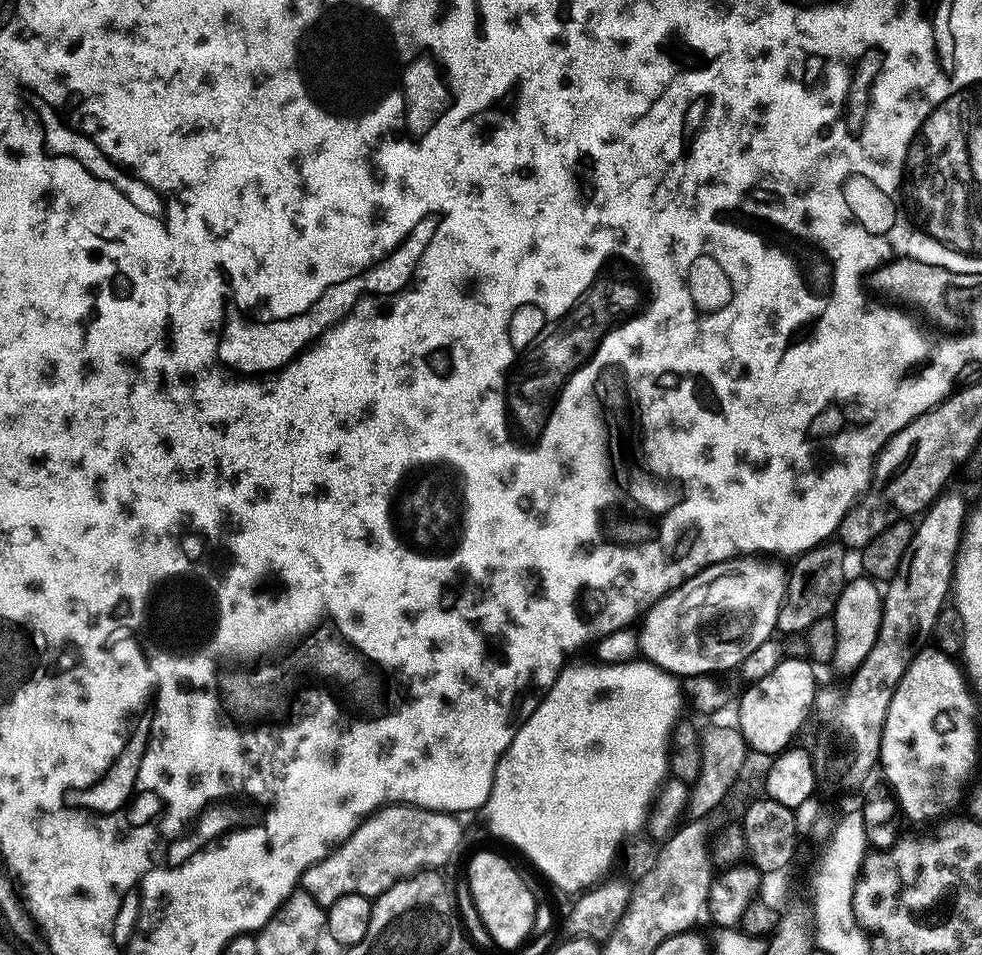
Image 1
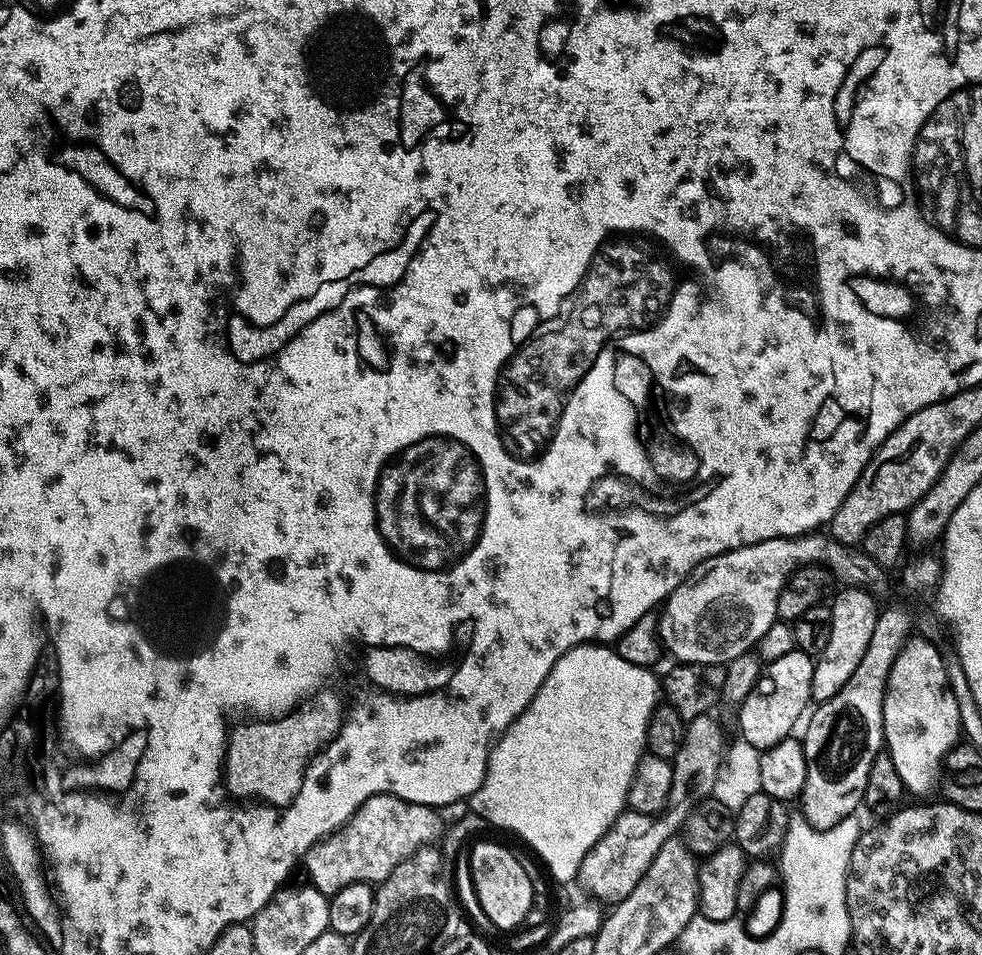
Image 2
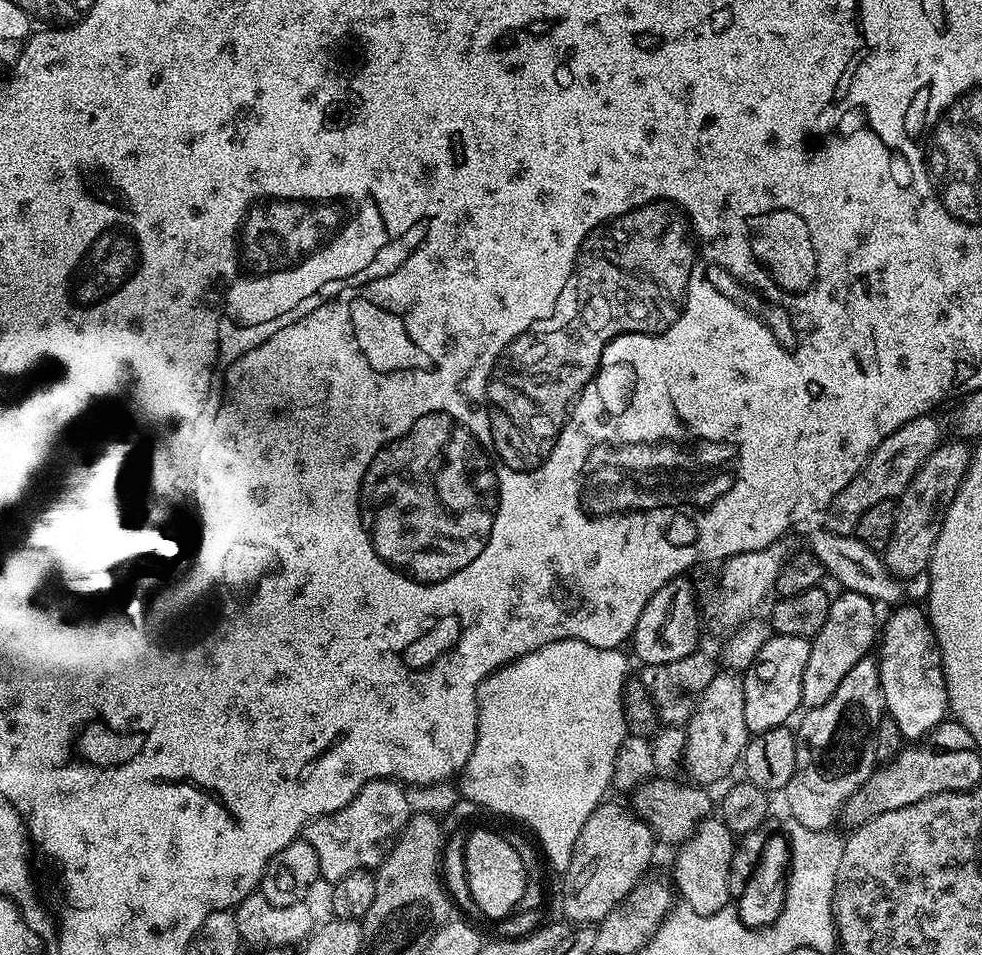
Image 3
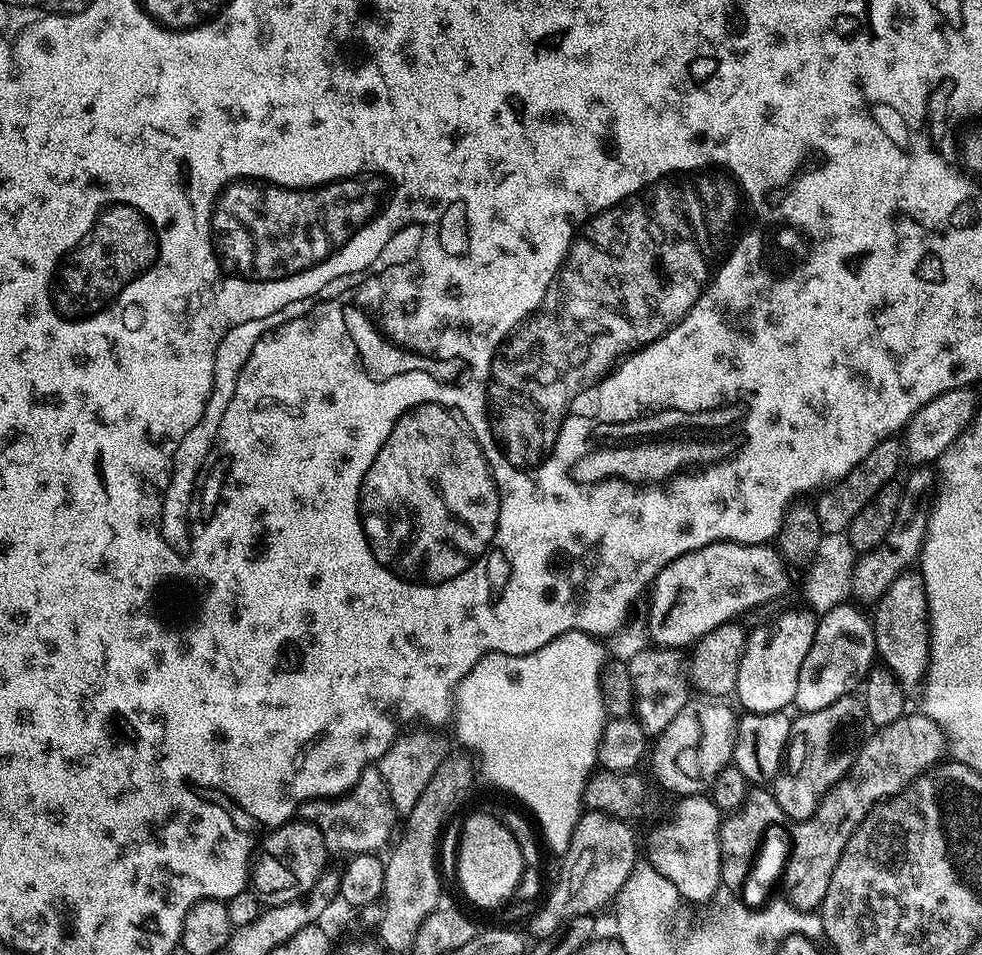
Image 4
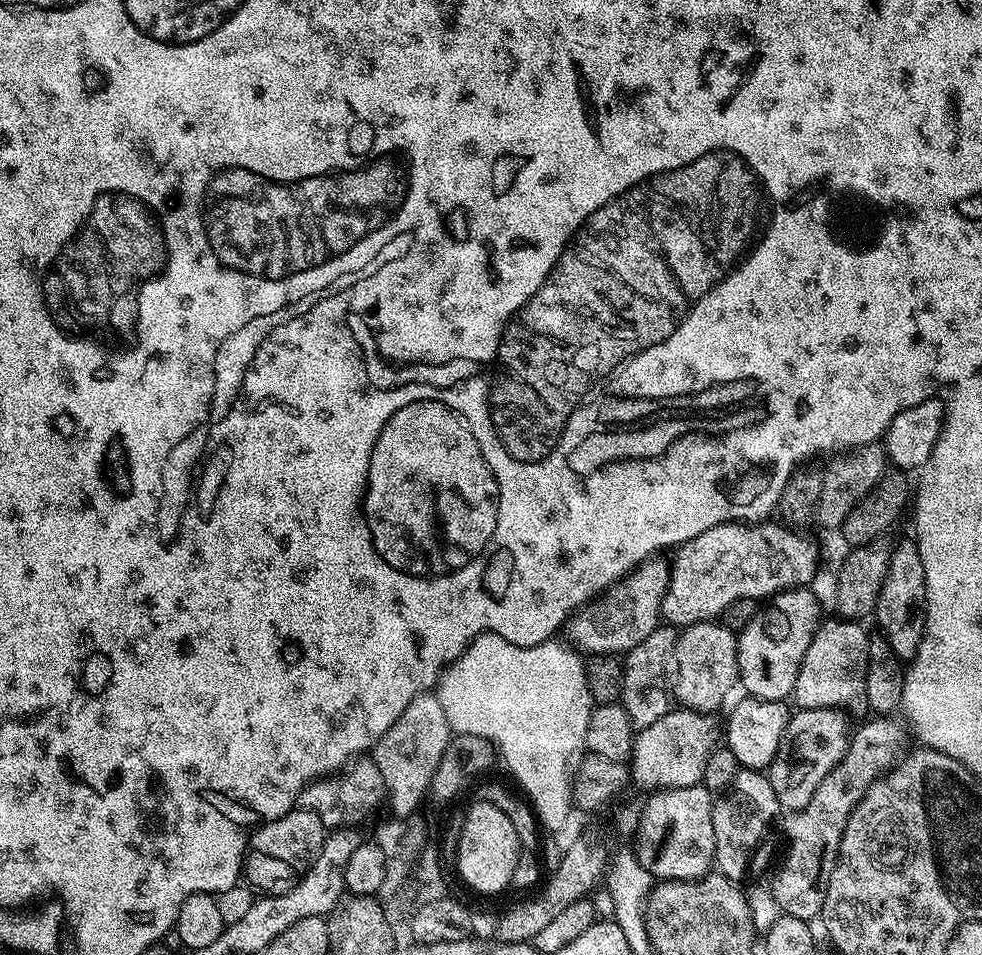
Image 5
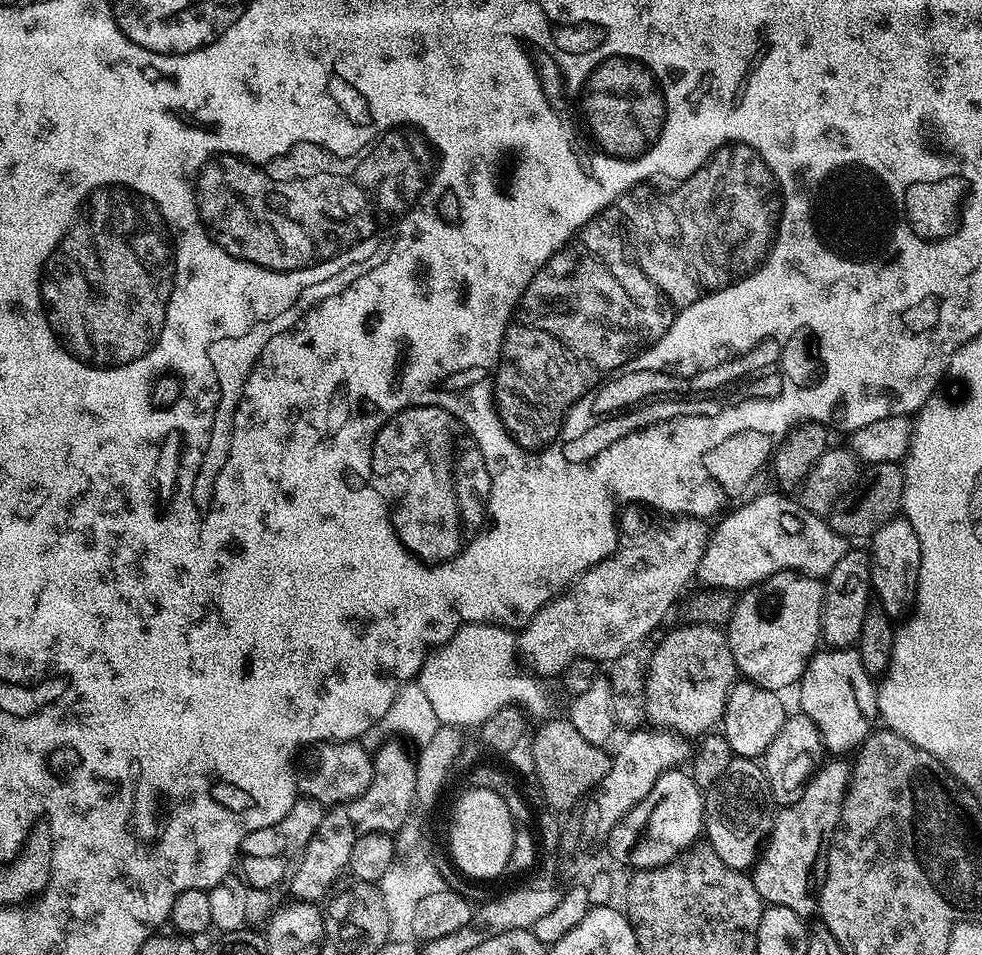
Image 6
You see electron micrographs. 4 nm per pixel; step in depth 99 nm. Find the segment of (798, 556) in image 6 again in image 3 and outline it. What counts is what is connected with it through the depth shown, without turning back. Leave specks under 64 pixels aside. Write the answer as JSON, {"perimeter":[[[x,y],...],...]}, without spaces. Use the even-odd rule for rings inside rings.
{"perimeter":[[[677,578],[662,586],[662,590],[658,590],[658,594],[646,602],[646,610],[642,610],[638,626],[634,626],[632,631],[630,645],[641,665],[678,662],[678,658],[686,658],[686,654],[697,651],[700,632],[702,621],[698,615],[697,593],[692,593],[688,578]]]}

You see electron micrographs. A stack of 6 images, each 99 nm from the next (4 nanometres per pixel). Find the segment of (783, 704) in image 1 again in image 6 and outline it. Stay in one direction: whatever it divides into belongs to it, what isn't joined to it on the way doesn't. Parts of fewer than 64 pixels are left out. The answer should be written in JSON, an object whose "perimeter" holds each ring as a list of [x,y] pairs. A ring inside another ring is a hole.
{"perimeter":[[[779,572],[760,584],[743,589],[739,593],[733,616],[726,625],[728,645],[734,654],[737,673],[771,692],[783,693],[784,688],[790,687],[791,684],[793,687],[806,670],[808,659],[818,651],[818,645],[821,643],[820,619],[823,605],[823,583],[817,577],[803,576],[800,572]]]}

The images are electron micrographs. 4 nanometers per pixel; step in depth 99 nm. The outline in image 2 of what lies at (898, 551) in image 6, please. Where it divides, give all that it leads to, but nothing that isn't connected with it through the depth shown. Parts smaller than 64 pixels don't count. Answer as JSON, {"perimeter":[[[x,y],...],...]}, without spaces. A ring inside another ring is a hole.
{"perimeter":[[[917,634],[909,635],[900,648],[898,658],[894,658],[894,666],[890,666],[890,678],[884,691],[884,743],[892,755],[894,770],[898,770],[898,778],[902,778],[909,793],[931,790],[936,775],[939,772],[941,775],[947,752],[956,746],[961,736],[958,705],[948,689],[941,655],[930,641]]]}

